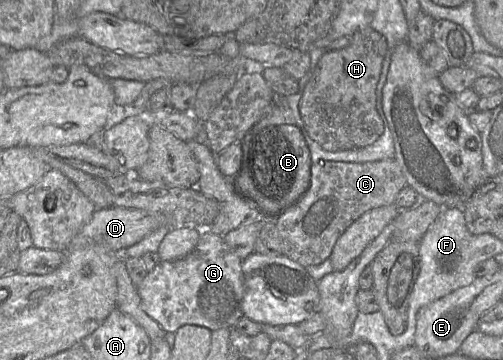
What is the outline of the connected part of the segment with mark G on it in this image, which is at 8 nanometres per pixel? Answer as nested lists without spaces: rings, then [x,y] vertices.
[[[202,230],[195,248],[175,261],[160,261],[136,287],[144,312],[166,332],[176,332],[184,325],[198,325],[210,331],[232,328],[243,317],[244,276],[239,258],[224,242],[223,236]]]

